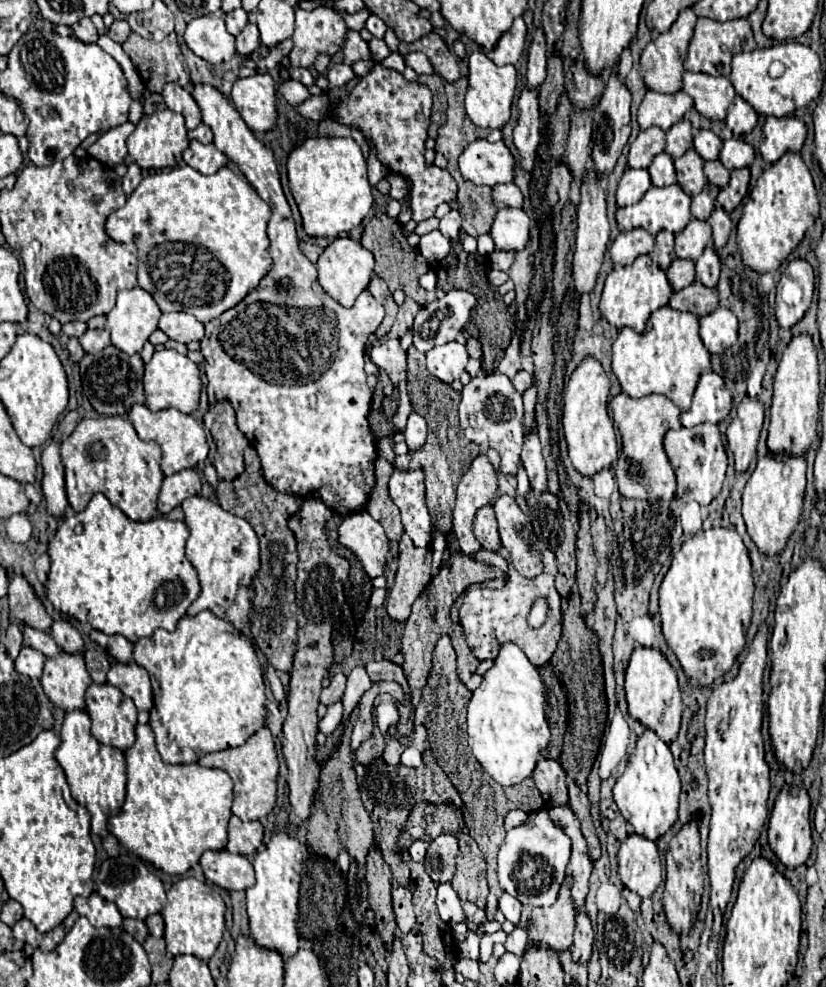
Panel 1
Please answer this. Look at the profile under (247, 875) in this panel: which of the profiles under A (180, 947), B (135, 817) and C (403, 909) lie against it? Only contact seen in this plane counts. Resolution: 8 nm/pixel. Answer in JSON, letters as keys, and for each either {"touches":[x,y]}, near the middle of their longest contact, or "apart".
{"A":{"touches":[211,884]},"B":{"touches":[210,850]},"C":"apart"}

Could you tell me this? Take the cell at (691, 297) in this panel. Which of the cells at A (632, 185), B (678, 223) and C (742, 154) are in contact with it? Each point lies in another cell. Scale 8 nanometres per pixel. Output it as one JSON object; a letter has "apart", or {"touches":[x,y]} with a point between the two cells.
{"A":"apart","B":"apart","C":"apart"}

